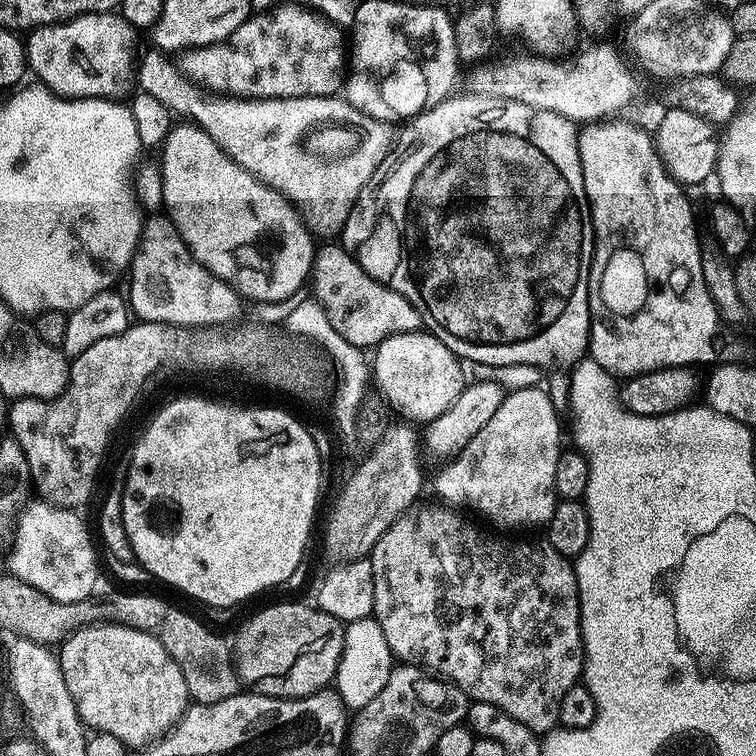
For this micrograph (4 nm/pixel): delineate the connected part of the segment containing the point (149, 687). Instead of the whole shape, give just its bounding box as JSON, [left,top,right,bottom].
[58,624,190,750]

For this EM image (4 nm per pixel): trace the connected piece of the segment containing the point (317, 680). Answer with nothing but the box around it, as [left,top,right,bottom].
[234,603,345,698]

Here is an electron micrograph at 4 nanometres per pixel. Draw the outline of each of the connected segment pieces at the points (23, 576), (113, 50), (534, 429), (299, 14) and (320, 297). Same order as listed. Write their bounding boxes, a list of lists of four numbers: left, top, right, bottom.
[[8,502,96,602],[27,11,138,101],[436,388,562,530],[179,2,346,100],[311,242,421,350]]

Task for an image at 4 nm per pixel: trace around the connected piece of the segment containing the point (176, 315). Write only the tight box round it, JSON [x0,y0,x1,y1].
[130,214,241,328]

